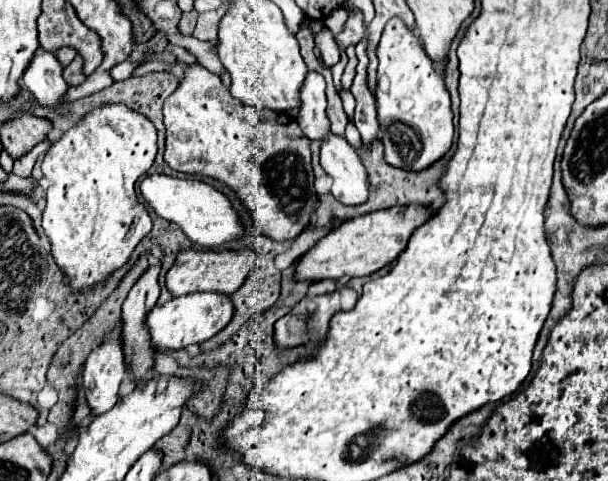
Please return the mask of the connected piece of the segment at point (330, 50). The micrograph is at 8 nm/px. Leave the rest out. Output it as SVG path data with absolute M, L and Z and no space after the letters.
M327 28L315 34L315 44L317 44L319 52L321 52L323 62L325 62L329 68L331 68L333 64L337 64L337 62L339 62L339 50L337 50L337 42L333 40L333 34L331 34Z

